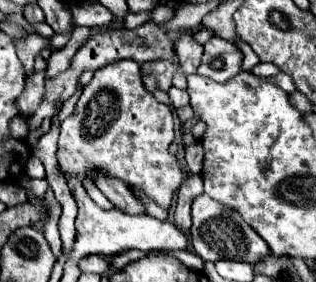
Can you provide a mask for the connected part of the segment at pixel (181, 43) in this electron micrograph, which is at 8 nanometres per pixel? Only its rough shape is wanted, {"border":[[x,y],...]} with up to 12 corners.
{"border":[[191,33],[175,41],[185,75],[195,73],[203,47]]}

